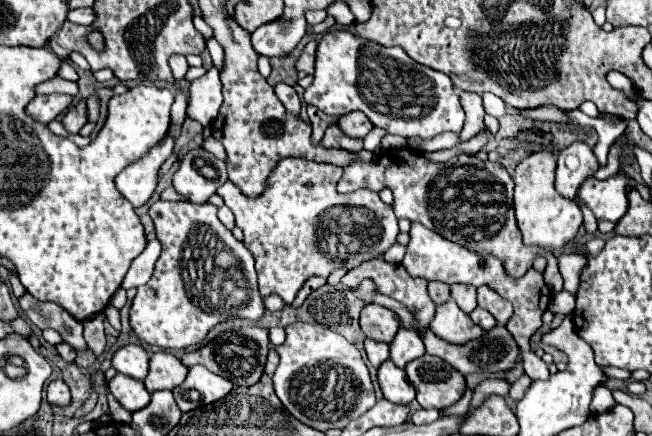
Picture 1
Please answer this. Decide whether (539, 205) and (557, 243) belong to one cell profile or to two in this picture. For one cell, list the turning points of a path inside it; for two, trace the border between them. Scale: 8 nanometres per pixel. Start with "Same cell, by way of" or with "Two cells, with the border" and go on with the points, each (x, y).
Same cell, by way of (556, 242)

